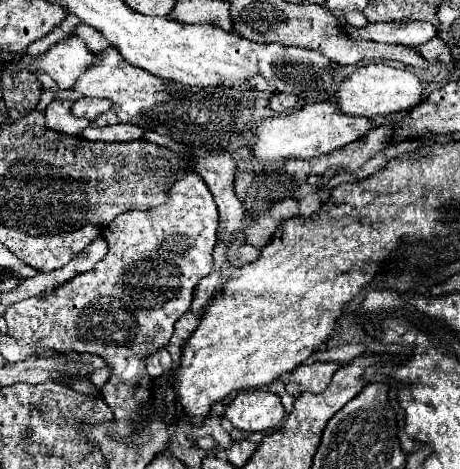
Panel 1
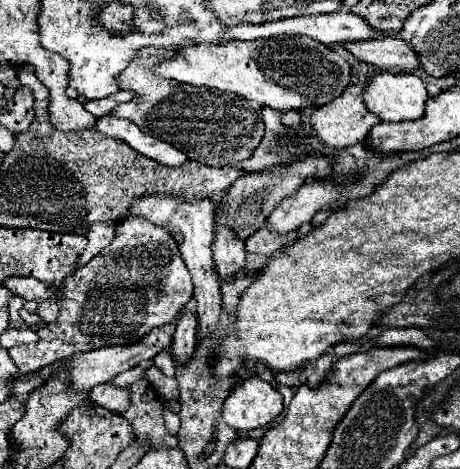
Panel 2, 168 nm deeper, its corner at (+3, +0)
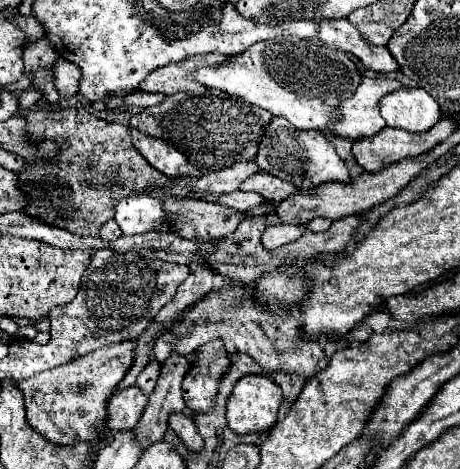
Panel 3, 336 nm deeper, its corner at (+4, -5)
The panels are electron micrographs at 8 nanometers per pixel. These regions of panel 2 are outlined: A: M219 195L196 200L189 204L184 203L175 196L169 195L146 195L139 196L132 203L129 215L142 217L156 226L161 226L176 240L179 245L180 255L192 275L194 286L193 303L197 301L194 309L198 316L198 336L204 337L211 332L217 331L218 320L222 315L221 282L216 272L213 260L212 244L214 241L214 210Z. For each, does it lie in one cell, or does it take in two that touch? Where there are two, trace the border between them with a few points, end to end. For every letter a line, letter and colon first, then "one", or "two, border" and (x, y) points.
A: one

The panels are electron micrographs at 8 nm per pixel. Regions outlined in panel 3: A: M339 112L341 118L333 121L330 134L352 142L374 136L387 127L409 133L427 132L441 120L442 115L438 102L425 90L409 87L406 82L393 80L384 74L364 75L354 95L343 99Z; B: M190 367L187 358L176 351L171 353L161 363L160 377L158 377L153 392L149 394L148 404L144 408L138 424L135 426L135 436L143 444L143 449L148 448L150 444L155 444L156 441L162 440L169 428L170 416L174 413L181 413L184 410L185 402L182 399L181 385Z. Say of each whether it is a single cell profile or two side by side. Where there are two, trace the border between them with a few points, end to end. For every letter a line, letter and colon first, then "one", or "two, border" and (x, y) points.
A: two, border (408, 86), (391, 91), (380, 100), (380, 115), (387, 126)
B: one

